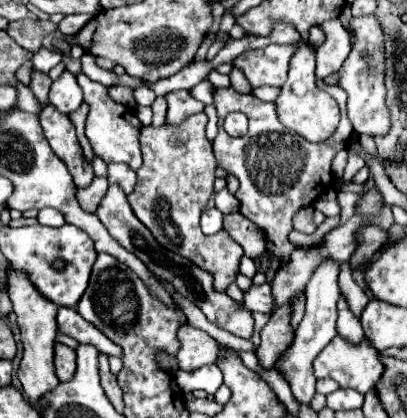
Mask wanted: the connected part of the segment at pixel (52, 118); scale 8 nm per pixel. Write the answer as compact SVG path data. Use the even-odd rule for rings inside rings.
M48 105L40 113L40 125L44 129L44 135L52 147L52 151L66 163L70 175L74 177L76 187L88 187L94 171L92 163L84 157L82 147L76 137L76 129L68 115L60 115L56 107Z

